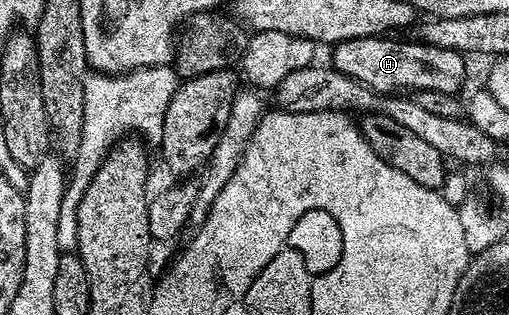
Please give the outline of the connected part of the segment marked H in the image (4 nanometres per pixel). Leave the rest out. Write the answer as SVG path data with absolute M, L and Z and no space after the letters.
M369 35L365 39L345 39L332 48L332 66L353 79L382 93L418 93L433 90L445 95L458 94L465 83L466 56L460 51L418 41L404 43L397 37Z

